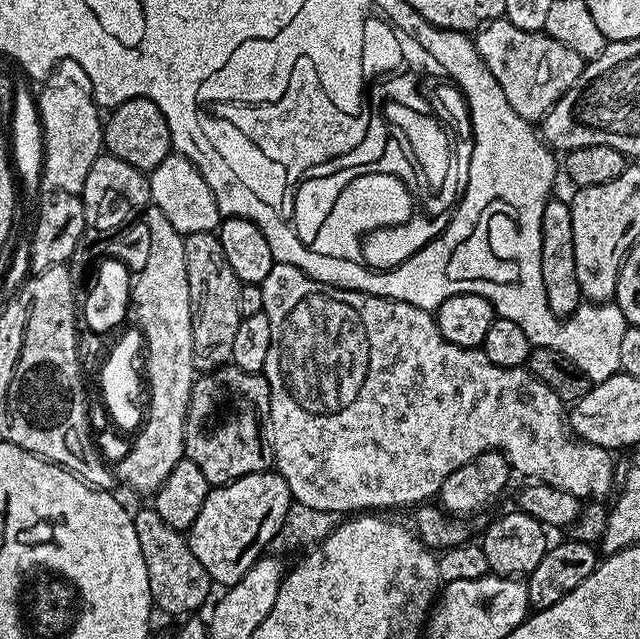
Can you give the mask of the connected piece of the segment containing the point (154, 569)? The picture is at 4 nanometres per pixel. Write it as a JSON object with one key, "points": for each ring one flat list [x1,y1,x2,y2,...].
{"points":[[146,505,143,511,135,510,133,517,136,538,140,541,140,553,144,553,144,565,148,569,151,604,157,610,159,607,166,615,181,617,198,613,202,606,205,608,211,598,212,580,208,569,196,561,196,553,192,553,189,538,183,532,172,529,172,525,161,519,160,513,156,513,153,506]]}

